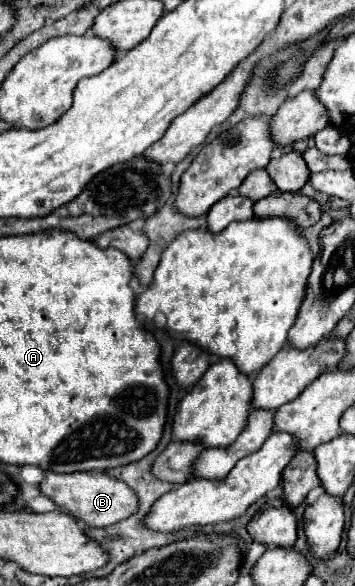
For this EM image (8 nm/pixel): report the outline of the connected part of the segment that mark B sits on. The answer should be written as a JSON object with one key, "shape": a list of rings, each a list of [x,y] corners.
{"shape":[[[45,472],[41,482],[41,492],[57,502],[61,510],[71,512],[77,520],[93,528],[107,528],[123,518],[129,518],[137,512],[137,496],[123,480],[117,480],[105,472],[75,472],[75,474],[57,474]]]}

